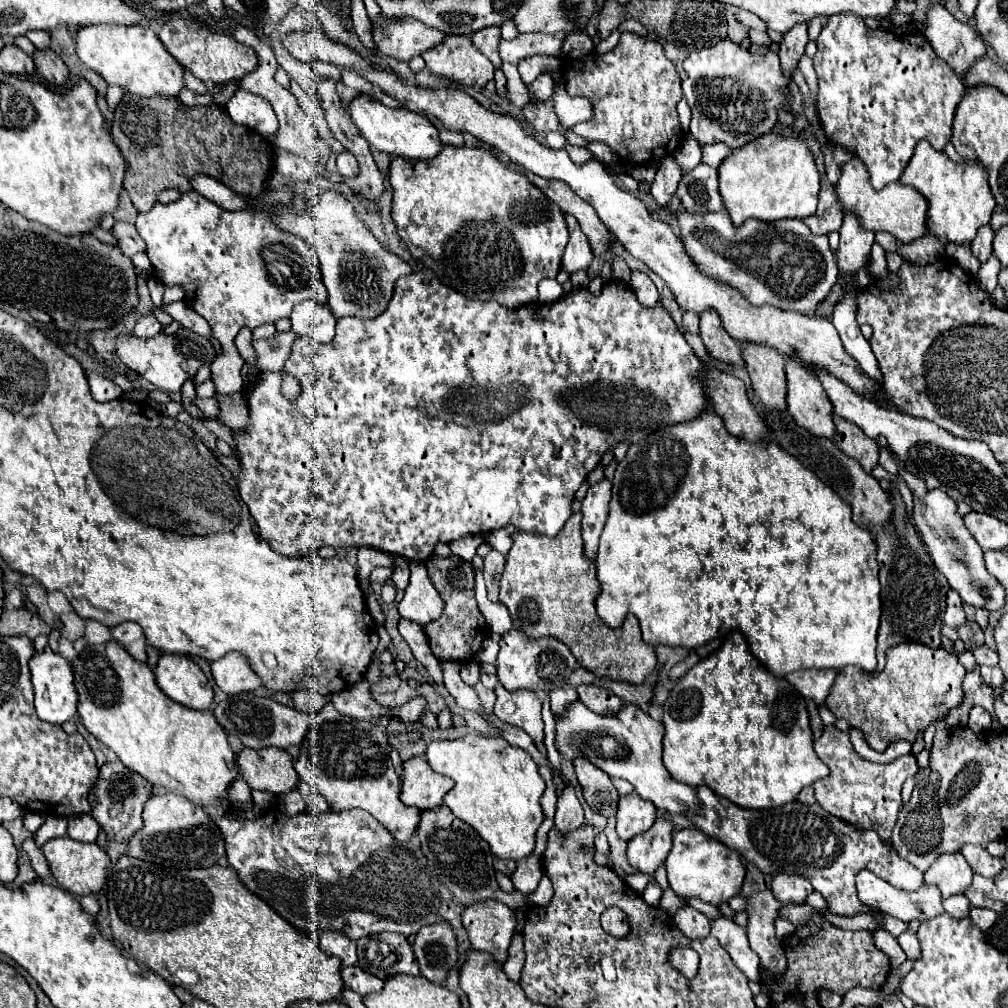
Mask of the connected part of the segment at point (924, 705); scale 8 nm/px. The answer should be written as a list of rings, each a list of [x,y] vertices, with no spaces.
[[[904,642],[898,644],[896,648],[888,650],[886,656],[886,666],[882,672],[878,674],[868,674],[860,668],[842,668],[836,676],[836,682],[826,698],[826,706],[834,712],[836,718],[844,718],[850,722],[852,728],[860,728],[868,740],[868,744],[872,744],[872,748],[878,748],[878,752],[884,752],[888,748],[888,744],[896,738],[914,742],[916,734],[924,728],[928,728],[928,724],[940,716],[940,714],[948,714],[948,710],[956,708],[962,698],[962,680],[964,680],[964,666],[958,662],[958,656],[940,648],[930,648],[926,644],[920,642]]]

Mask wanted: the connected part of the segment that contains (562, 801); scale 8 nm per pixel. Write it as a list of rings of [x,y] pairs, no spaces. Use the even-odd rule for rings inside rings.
[[[554,768],[554,772],[560,776],[560,780],[564,784],[564,790],[562,790],[560,798],[558,798],[558,810],[556,810],[556,818],[554,818],[554,822],[556,822],[554,828],[562,836],[566,836],[566,834],[578,830],[584,824],[584,810],[582,810],[582,806],[580,806],[580,802],[576,798],[574,786],[570,782],[566,782],[562,772],[558,772],[556,768]]]

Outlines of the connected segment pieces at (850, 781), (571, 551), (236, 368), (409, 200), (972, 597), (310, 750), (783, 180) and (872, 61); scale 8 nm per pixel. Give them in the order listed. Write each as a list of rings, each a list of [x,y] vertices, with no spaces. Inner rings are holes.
[[[826,726],[824,734],[814,742],[814,750],[822,762],[830,768],[830,774],[814,782],[814,798],[826,812],[832,816],[856,826],[858,830],[878,832],[882,842],[890,842],[892,828],[898,820],[902,808],[900,790],[906,778],[918,772],[916,758],[912,754],[900,756],[890,764],[874,764],[856,754],[848,732],[838,730],[836,726]]]
[[[582,512],[570,516],[568,524],[554,536],[544,534],[530,534],[530,532],[514,532],[514,544],[506,556],[506,570],[500,580],[500,602],[508,606],[512,622],[530,638],[554,636],[564,640],[572,648],[578,664],[584,664],[590,672],[600,678],[614,678],[614,680],[628,680],[632,684],[642,684],[646,676],[656,666],[654,646],[646,644],[640,636],[638,620],[632,614],[626,614],[620,628],[606,626],[600,616],[596,614],[596,598],[600,594],[600,580],[596,576],[596,564],[584,556],[584,540],[582,540]]]
[[[190,192],[182,194],[180,200],[170,204],[156,202],[152,210],[138,214],[134,226],[148,244],[148,258],[156,270],[156,276],[164,282],[164,286],[182,284],[186,288],[186,304],[206,318],[212,328],[212,336],[222,345],[222,354],[211,365],[211,378],[216,384],[216,392],[220,394],[232,394],[242,390],[240,370],[244,366],[244,360],[238,354],[236,344],[232,344],[240,328],[246,326],[254,330],[256,326],[262,326],[266,322],[288,318],[292,308],[308,298],[322,304],[326,302],[328,294],[322,284],[316,252],[300,236],[280,230],[272,222],[272,216],[268,216],[268,212],[230,212],[206,200],[198,192]]]
[[[444,146],[442,152],[432,160],[408,160],[408,158],[394,158],[388,168],[388,178],[392,186],[392,220],[396,222],[398,236],[406,242],[410,254],[422,262],[426,268],[430,268],[442,284],[448,284],[450,288],[458,290],[460,294],[468,296],[470,300],[496,300],[500,306],[506,308],[520,308],[526,304],[538,302],[538,282],[544,278],[556,278],[562,264],[562,254],[568,244],[568,230],[564,212],[548,200],[524,174],[512,170],[508,164],[504,164],[490,148],[484,146]]]
[[[898,460],[898,474],[906,482],[906,486],[912,490],[914,498],[914,508],[912,508],[912,520],[918,532],[924,538],[924,544],[936,564],[936,568],[946,576],[950,588],[954,588],[964,602],[976,606],[976,608],[986,608],[986,610],[1000,610],[1004,606],[1004,586],[986,570],[984,564],[984,552],[974,540],[974,536],[964,528],[964,520],[958,514],[956,502],[942,490],[942,488],[926,488],[926,482],[912,472],[908,472],[900,460]]]
[[[332,702],[312,716],[310,730],[300,744],[300,756],[294,768],[306,784],[326,798],[330,810],[342,812],[362,808],[400,842],[410,840],[420,822],[418,810],[400,802],[400,780],[390,762],[386,732],[370,722],[342,716]]]
[[[780,132],[762,134],[742,148],[732,150],[732,154],[720,164],[718,174],[724,208],[730,212],[736,226],[748,218],[804,220],[816,212],[820,172],[814,164],[812,152],[798,136],[786,136]]]
[[[842,12],[830,16],[822,28],[818,40],[818,52],[814,56],[814,70],[818,76],[818,116],[826,132],[826,138],[854,156],[858,156],[868,172],[876,190],[890,182],[896,182],[912,152],[920,140],[928,140],[936,150],[944,150],[952,136],[952,120],[958,100],[966,94],[958,74],[936,56],[932,46],[920,32],[894,34],[892,30],[868,28],[862,16]]]

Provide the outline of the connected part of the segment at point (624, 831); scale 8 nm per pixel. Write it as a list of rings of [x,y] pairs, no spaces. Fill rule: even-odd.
[[[636,792],[620,796],[616,812],[616,832],[622,840],[632,840],[634,836],[646,832],[656,820],[656,806],[642,800]]]

